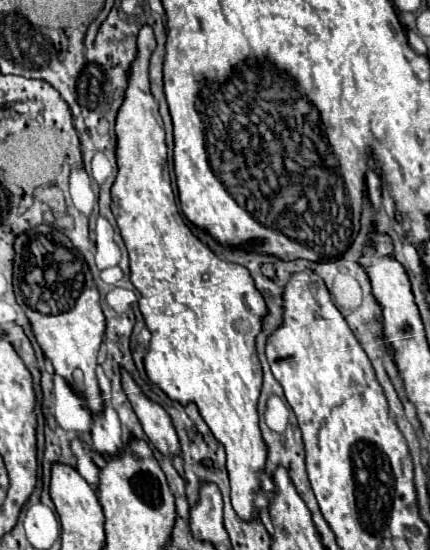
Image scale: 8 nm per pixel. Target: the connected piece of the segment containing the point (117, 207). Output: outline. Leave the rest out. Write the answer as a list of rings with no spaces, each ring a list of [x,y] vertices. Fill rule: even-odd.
[[[143,26],[139,30],[137,46],[139,46],[137,58],[129,70],[127,96],[117,114],[117,126],[115,126],[119,174],[111,188],[113,198],[111,210],[115,214],[125,248],[129,252],[131,282],[143,296],[139,300],[139,310],[151,332],[151,348],[143,360],[145,372],[147,378],[167,394],[167,398],[177,400],[183,406],[187,404],[197,406],[211,434],[225,446],[233,508],[241,520],[251,522],[259,514],[255,498],[261,488],[261,474],[265,470],[267,460],[267,444],[263,444],[257,416],[257,400],[261,392],[263,370],[255,348],[255,338],[263,330],[263,318],[267,316],[267,306],[261,292],[255,288],[247,268],[217,258],[183,222],[171,188],[163,122],[159,116],[157,102],[149,90],[147,68],[149,68],[149,56],[155,50],[155,36],[149,26]]]

